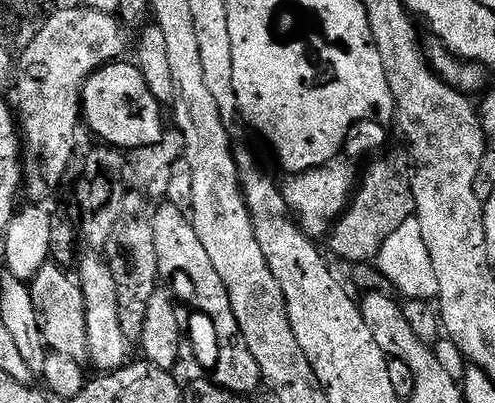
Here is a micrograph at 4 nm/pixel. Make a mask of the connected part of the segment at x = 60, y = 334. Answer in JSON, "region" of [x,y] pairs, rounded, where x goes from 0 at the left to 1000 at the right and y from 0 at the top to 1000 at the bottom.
{"region":[[[97,655],[83,665],[83,675],[71,690],[63,692],[59,707],[97,871],[139,883],[139,893],[168,903],[178,896],[176,876],[180,873],[172,734],[168,712],[145,682],[141,690],[135,680],[141,677],[129,663]]]}

